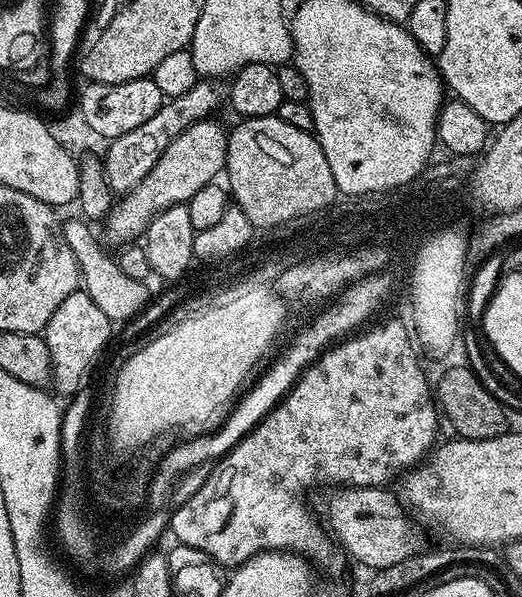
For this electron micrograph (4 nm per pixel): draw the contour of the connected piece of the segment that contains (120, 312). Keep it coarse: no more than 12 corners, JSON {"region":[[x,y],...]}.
{"region":[[87,220],[62,228],[83,292],[109,321],[148,304],[144,281],[122,275]]}

